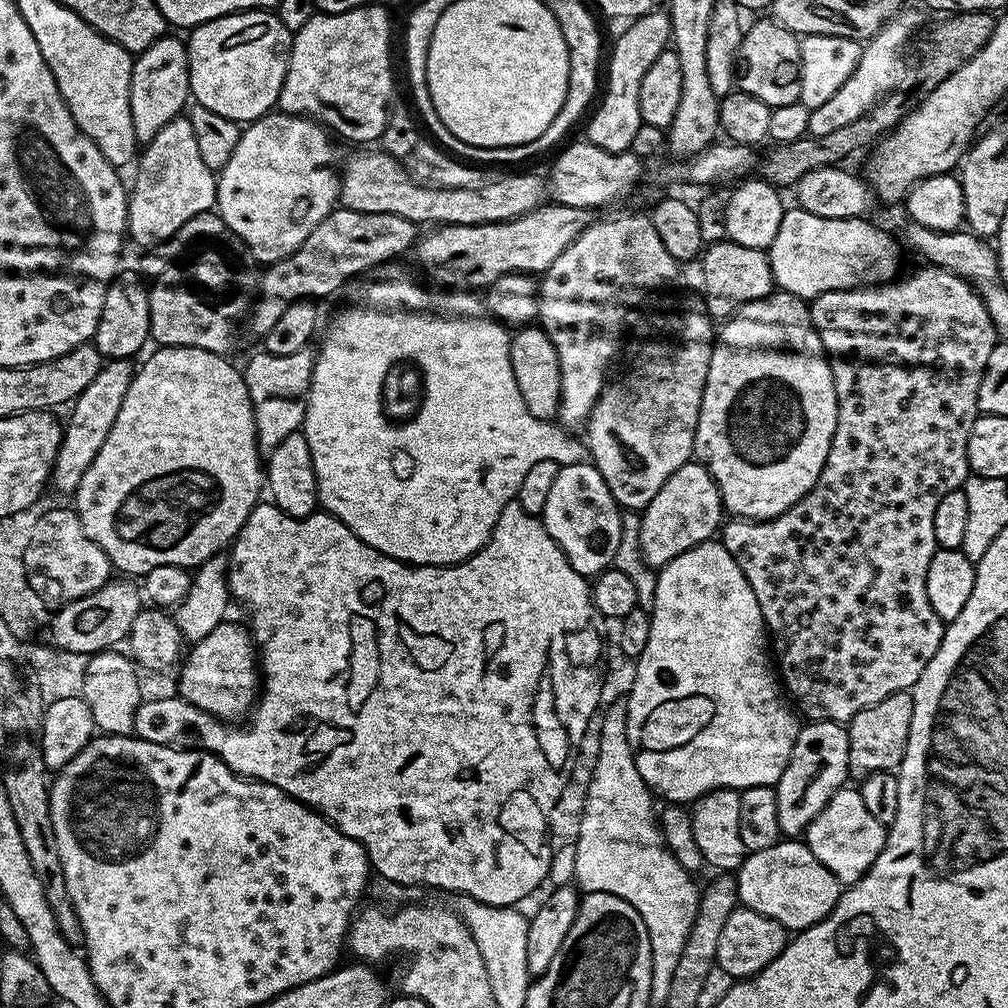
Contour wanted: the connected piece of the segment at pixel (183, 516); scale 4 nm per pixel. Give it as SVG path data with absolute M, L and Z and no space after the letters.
M163 346L155 350L157 352L144 365L140 364L135 369L135 376L122 401L118 418L114 419L114 426L111 427L89 469L82 475L81 484L74 493L74 510L80 516L86 534L107 554L117 573L127 574L132 578L143 578L148 572L157 570L195 570L210 557L223 553L242 530L246 518L255 510L256 505L261 503L262 493L266 488L266 468L262 463L260 448L256 444L254 410L243 371L239 367L235 368L228 356L220 356L210 350Z

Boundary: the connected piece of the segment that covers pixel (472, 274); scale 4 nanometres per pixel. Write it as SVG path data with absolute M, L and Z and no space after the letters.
M555 202L545 203L525 216L519 216L506 222L497 224L471 224L462 226L461 224L445 224L437 227L429 234L421 235L415 245L416 260L428 271L428 276L432 280L437 280L437 285L448 290L484 290L489 284L493 284L498 278L502 278L511 272L527 272L529 274L542 274L582 234L582 230L590 223L590 212L586 208L575 208L565 204Z

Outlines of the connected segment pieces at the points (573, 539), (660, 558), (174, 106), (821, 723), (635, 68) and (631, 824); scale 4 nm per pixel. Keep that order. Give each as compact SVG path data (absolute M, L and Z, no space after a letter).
M591 462L561 467L546 501L544 529L558 542L570 566L585 578L595 578L612 564L622 538L622 509L610 494L610 486Z
M700 462L684 464L654 494L640 517L640 550L643 560L653 570L659 570L678 554L713 539L721 527L720 491L707 467Z
M173 34L158 38L146 51L139 53L132 61L130 78L130 118L134 122L137 145L149 144L166 126L185 111L190 100L190 66L188 65L188 46L183 39Z
M817 720L801 727L782 778L775 784L778 798L778 824L785 837L796 838L804 834L814 818L830 802L831 796L845 787L849 779L848 730L834 720Z
M657 10L647 12L645 16L637 16L631 21L632 24L616 40L616 45L612 48L612 57L606 60L606 84L608 80L608 89L603 89L602 99L599 101L600 109L592 116L592 121L588 124L586 138L594 146L602 150L611 152L627 152L634 142L634 134L638 134L638 126L642 123L640 111L638 110L638 90L642 86L642 78L646 78L646 70L654 66L654 62L669 47L672 39L672 27L667 11Z
M627 703L612 704L603 709L600 720L600 749L596 752L596 765L592 768L592 781L584 792L584 809L580 812L580 829L576 832L576 880L581 893L605 892L630 902L634 910L646 922L650 934L650 954L652 955L652 998L651 1003L663 1005L670 994L670 982L674 982L674 970L678 967L678 958L686 946L686 940L694 926L694 920L700 913L701 889L696 889L693 873L687 872L675 860L674 854L664 842L664 836L658 823L657 809L652 809L653 793L648 784L638 774L634 762L632 742L628 739Z

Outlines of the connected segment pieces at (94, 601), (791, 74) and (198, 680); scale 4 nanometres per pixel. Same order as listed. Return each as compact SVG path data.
M114 578L94 593L65 603L66 606L47 623L49 645L91 656L117 647L120 641L123 643L130 635L136 616L144 608L141 589L133 584L126 578Z
M764 18L757 24L749 23L740 43L740 55L738 57L739 91L754 94L754 98L766 102L771 109L797 103L800 99L800 41L801 37L782 26L778 26L770 18Z
M225 622L214 626L214 630L206 634L206 638L195 641L189 648L178 668L180 699L198 706L202 711L218 717L219 720L243 721L251 713L262 687L258 649L249 629L245 625L243 628L240 624Z

